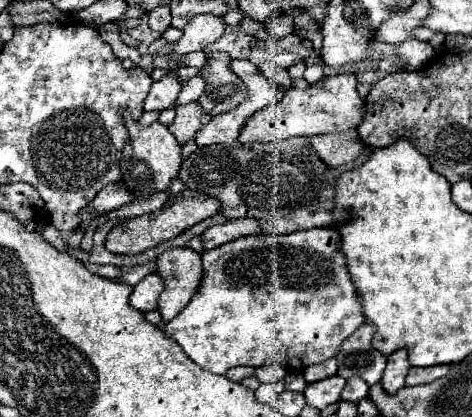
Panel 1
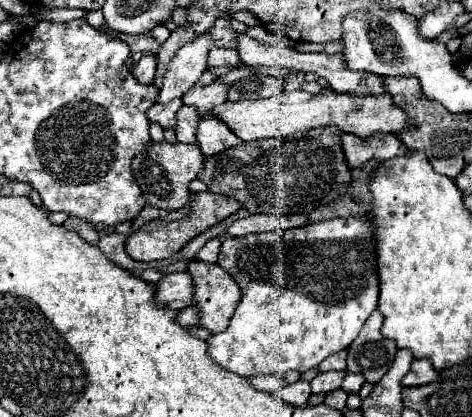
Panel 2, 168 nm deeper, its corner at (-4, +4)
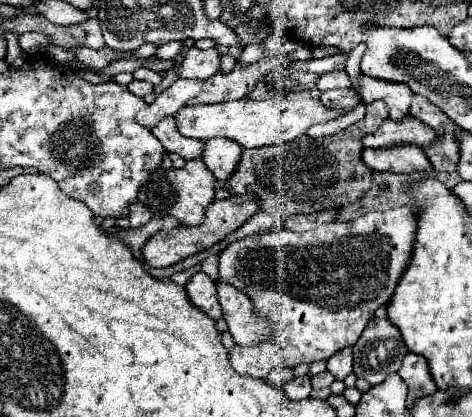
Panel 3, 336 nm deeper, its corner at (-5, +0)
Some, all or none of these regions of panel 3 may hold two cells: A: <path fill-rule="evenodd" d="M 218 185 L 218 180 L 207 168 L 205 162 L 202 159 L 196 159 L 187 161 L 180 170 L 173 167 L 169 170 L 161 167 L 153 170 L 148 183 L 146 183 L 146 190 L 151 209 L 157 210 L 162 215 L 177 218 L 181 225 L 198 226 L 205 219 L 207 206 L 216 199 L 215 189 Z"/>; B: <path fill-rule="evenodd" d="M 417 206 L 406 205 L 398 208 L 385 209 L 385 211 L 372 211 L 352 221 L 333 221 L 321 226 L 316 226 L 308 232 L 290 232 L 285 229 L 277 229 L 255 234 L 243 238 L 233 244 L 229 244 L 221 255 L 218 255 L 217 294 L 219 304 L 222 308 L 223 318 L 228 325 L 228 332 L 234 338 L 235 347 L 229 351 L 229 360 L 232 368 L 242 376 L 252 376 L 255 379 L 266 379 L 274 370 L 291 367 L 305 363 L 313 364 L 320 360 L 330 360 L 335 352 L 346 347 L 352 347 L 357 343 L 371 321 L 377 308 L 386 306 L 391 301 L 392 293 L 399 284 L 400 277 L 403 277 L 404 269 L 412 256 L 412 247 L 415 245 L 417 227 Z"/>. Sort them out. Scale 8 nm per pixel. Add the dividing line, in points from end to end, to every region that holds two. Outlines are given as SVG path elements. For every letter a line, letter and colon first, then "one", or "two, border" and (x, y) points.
A: one
B: two, border (217, 281), (240, 289), (253, 308), (275, 327), (275, 334), (267, 341), (237, 345)

